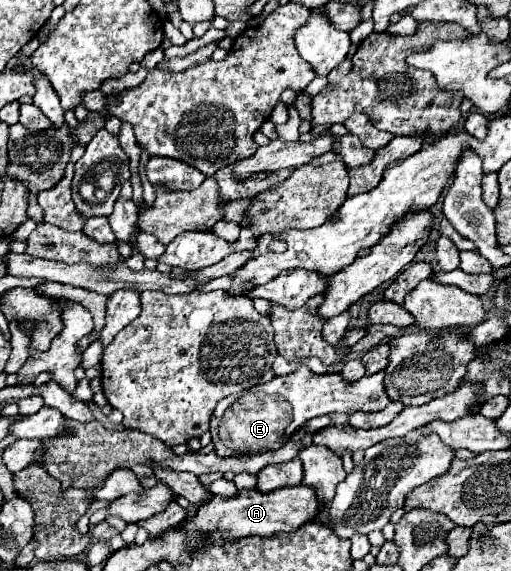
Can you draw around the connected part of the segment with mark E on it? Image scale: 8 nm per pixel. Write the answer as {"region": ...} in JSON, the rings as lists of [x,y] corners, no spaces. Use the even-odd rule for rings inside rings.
{"region":[[[301,365],[295,373],[289,373],[283,377],[273,377],[269,383],[259,383],[239,395],[229,395],[217,403],[217,407],[211,415],[211,437],[213,437],[213,445],[217,449],[217,455],[219,457],[241,457],[241,455],[255,455],[255,453],[279,449],[309,419],[319,417],[319,415],[329,415],[333,411],[345,413],[345,415],[355,413],[355,411],[381,411],[391,403],[391,399],[385,393],[385,387],[383,387],[383,377],[385,377],[385,373],[379,371],[371,377],[363,377],[361,381],[349,385],[349,383],[343,383],[343,379],[337,373],[317,375],[317,373],[311,373],[305,365]]]}

